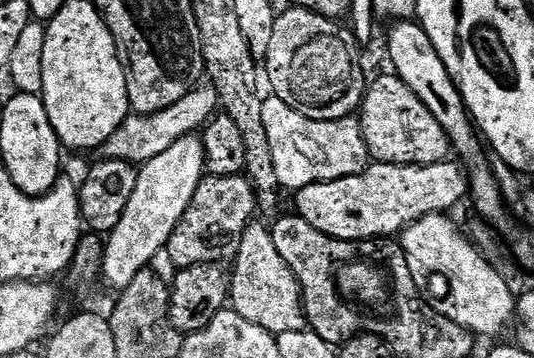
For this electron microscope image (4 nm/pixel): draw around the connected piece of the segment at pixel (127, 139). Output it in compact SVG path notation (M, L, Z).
M206 83L201 87L195 87L183 101L164 111L127 117L124 124L106 140L106 144L100 150L101 156L112 161L131 163L151 161L156 159L156 155L164 155L164 151L168 151L168 147L172 147L172 143L176 143L180 138L197 134L219 112L219 109L218 92L213 85Z

